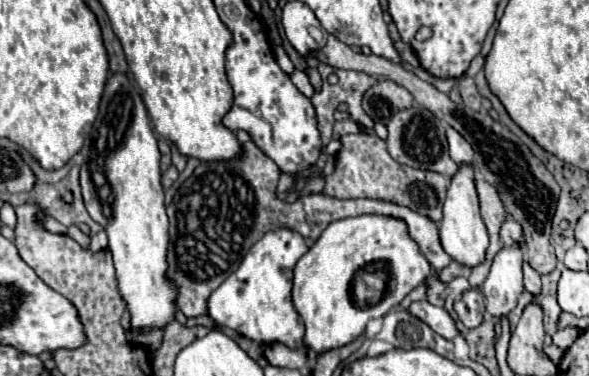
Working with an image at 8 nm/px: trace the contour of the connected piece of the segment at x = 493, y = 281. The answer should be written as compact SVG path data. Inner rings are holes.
M519 245L503 247L493 259L491 271L483 283L487 313L495 319L509 315L523 293L523 257Z

